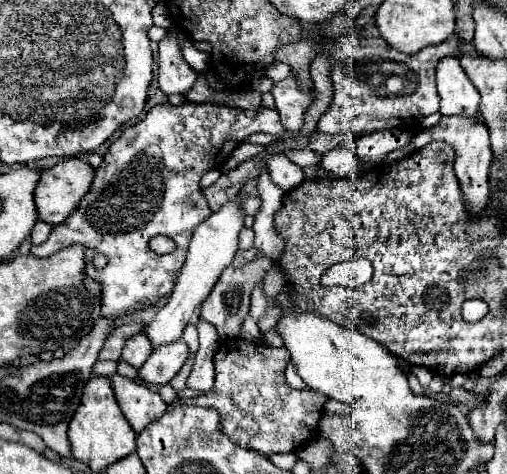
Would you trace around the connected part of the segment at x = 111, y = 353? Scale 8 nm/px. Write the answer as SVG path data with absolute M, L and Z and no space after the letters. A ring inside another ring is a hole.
M129 322L129 324L123 324L123 326L117 326L111 330L111 334L107 336L103 348L101 348L101 354L99 354L99 360L119 360L121 356L121 350L125 346L125 340L137 332L141 332L143 326L137 324L137 322Z

